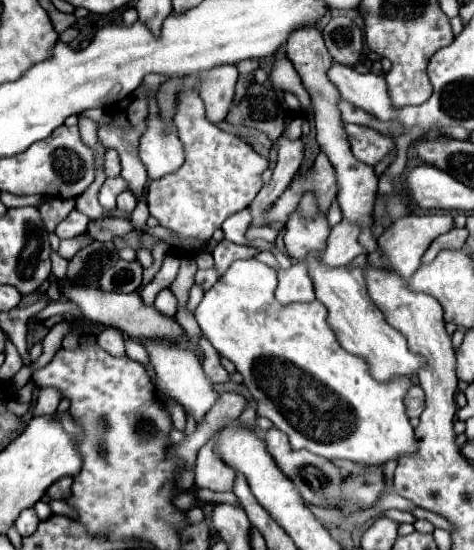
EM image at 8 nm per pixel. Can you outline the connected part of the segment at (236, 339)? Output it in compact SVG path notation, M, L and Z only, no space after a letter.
M247 259L247 261L235 261L229 271L209 289L205 291L201 303L195 307L195 319L203 331L203 335L211 341L211 345L217 349L217 353L225 355L235 367L237 371L243 375L243 385L249 389L249 393L253 395L255 399L255 409L257 409L257 415L261 417L267 417L269 421L273 421L273 425L277 429L281 429L287 437L289 437L289 443L293 449L309 449L311 453L315 455L321 455L321 457L327 457L327 459L349 459L353 463L359 463L359 465L383 465L385 461L389 459L397 459L399 455L403 453L413 453L415 451L415 435L413 435L413 427L405 415L405 405L403 405L403 397L405 393L409 391L409 381L405 379L399 379L399 381L391 381L391 383L379 383L375 381L371 375L369 375L369 367L365 363L365 359L357 357L357 355L351 355L347 353L335 339L335 331L329 327L327 323L327 307L321 303L321 301L311 301L311 303L291 303L291 305L279 305L273 297L273 291L277 287L277 273L275 269L271 269L269 265L265 263L259 263L257 259Z

